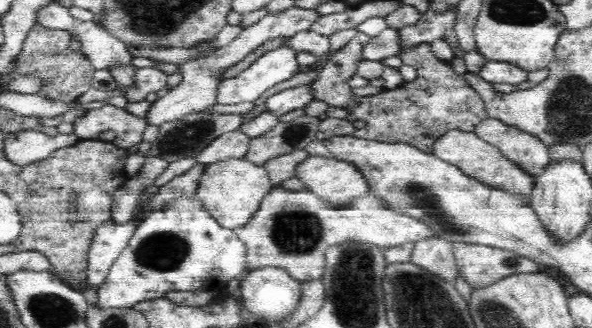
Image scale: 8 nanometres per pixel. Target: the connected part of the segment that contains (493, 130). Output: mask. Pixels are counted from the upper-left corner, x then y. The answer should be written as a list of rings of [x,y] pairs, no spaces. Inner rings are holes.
[[[496,118],[483,119],[473,131],[485,142],[496,146],[506,158],[532,177],[534,186],[551,163],[548,147],[534,136],[509,128]]]

